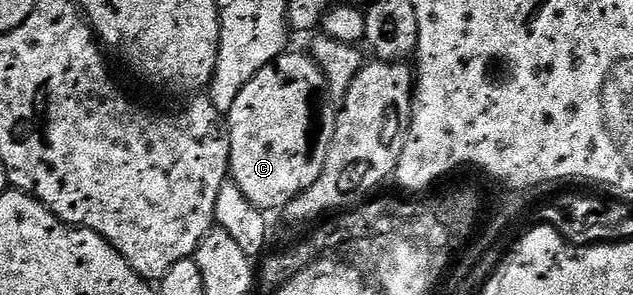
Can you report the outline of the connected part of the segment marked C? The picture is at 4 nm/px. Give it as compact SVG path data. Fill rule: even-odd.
M289 50L283 55L279 55L273 63L268 63L255 77L246 85L246 89L242 89L242 93L238 93L238 97L234 100L234 105L226 113L226 126L229 130L230 137L230 179L231 182L238 185L238 189L242 189L242 193L246 193L246 197L260 211L271 213L279 209L287 208L290 201L294 201L294 197L298 197L306 189L310 189L310 185L314 185L314 181L318 181L318 177L322 173L322 169L326 165L326 157L330 153L330 145L332 138L336 132L336 116L338 114L337 104L334 102L333 96L328 90L328 79L324 76L324 70L320 64L312 58L311 54L300 51Z

